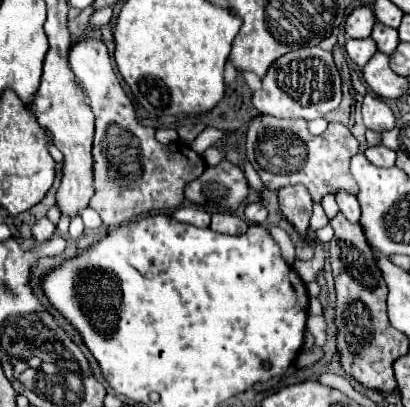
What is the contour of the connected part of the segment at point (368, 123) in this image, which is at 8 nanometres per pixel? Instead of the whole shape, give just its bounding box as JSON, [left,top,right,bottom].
[362,94,394,132]

